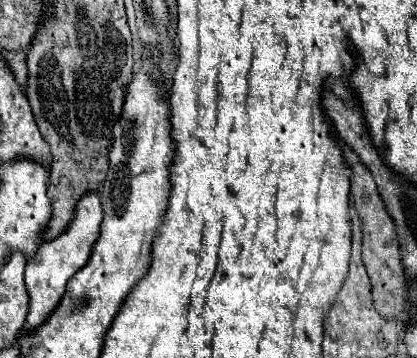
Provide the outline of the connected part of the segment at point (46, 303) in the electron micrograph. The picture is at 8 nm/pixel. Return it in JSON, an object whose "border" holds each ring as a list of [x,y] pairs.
{"border":[[[88,193],[88,195],[80,197],[76,203],[74,219],[70,221],[66,231],[52,241],[40,243],[36,255],[32,259],[28,259],[24,275],[26,275],[28,295],[30,295],[30,313],[26,317],[26,325],[22,327],[22,331],[30,331],[30,329],[38,327],[38,323],[42,323],[42,319],[46,319],[46,315],[58,305],[58,301],[62,299],[62,295],[66,291],[68,279],[78,269],[82,269],[86,265],[90,251],[92,251],[92,245],[96,243],[96,239],[100,235],[102,217],[104,217],[104,213],[102,213],[102,205],[100,205],[98,195]]]}

